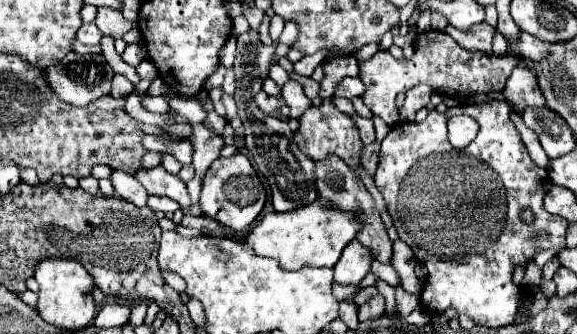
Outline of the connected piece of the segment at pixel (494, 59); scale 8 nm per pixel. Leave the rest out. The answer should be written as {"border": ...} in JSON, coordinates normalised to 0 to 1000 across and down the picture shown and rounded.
{"border":[[[735,96],[724,102],[724,126],[718,132],[718,168],[707,174],[679,174],[676,156],[652,156],[641,180],[624,186],[624,240],[631,246],[634,269],[627,281],[631,311],[641,323],[641,335],[655,353],[662,353],[672,377],[683,377],[692,362],[692,338],[683,311],[683,293],[690,275],[704,275],[718,263],[721,251],[742,251],[752,275],[783,287],[783,293],[811,293],[821,281],[846,281],[846,275],[870,275],[877,257],[877,240],[894,198],[894,180],[887,168],[856,168],[839,156],[808,156],[797,144],[773,96]]]}

